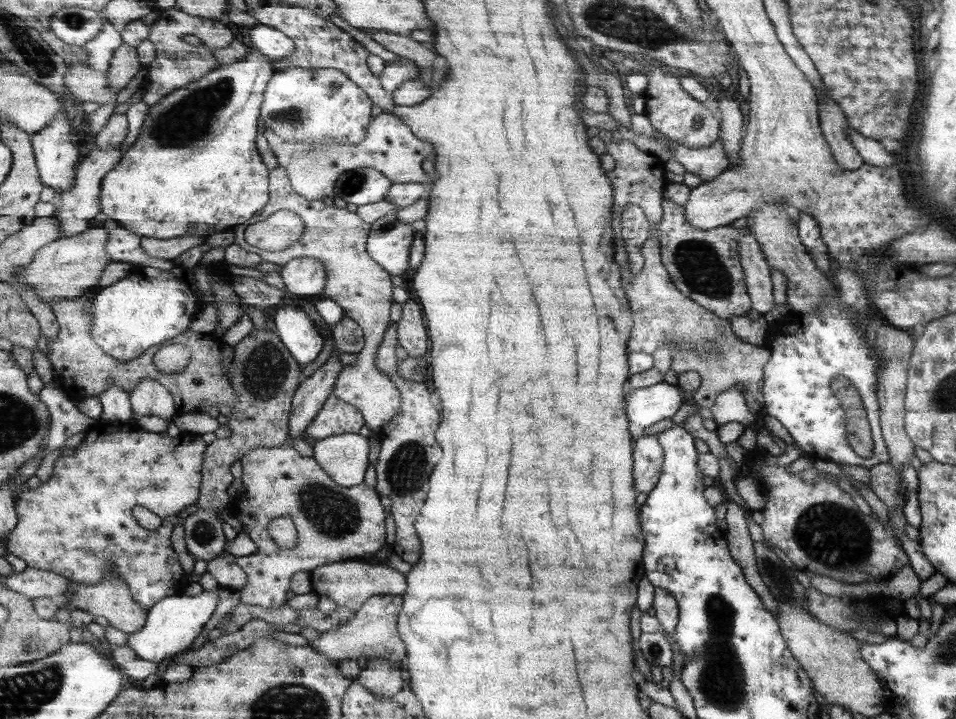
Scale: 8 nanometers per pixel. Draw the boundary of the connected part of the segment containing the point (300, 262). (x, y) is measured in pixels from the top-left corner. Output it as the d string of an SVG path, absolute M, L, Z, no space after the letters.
M295 258L281 270L281 278L287 294L291 292L299 298L311 298L315 302L315 296L325 294L327 290L329 270L317 258Z

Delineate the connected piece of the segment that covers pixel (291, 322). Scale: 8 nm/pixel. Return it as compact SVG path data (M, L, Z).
M283 304L275 314L275 326L279 338L303 368L325 348L325 330L321 330L299 306Z

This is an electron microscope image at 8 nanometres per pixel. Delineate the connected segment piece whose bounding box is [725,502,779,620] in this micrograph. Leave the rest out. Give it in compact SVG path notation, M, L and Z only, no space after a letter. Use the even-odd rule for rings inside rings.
M727 502L727 514L725 514L725 522L727 522L727 546L731 552L731 558L735 558L735 562L743 568L747 582L751 584L751 588L755 588L755 594L761 598L763 608L767 608L767 612L771 612L771 616L775 616L777 620L777 600L775 596L769 594L767 586L761 582L759 576L759 566L755 562L755 552L753 552L753 542L749 540L749 532L745 526L745 514L737 504L729 504Z

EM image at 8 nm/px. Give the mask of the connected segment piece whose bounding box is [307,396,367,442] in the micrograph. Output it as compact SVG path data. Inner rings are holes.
M331 396L323 410L317 414L315 422L309 426L307 434L319 442L337 434L359 434L363 426L367 426L367 422L357 406Z

